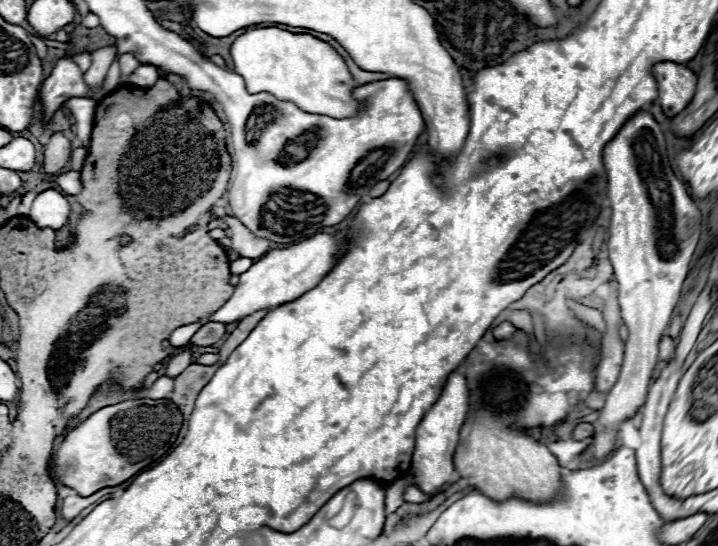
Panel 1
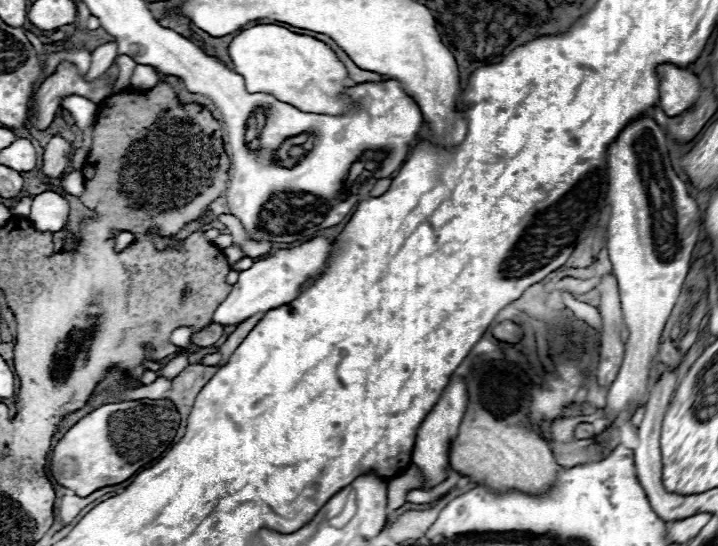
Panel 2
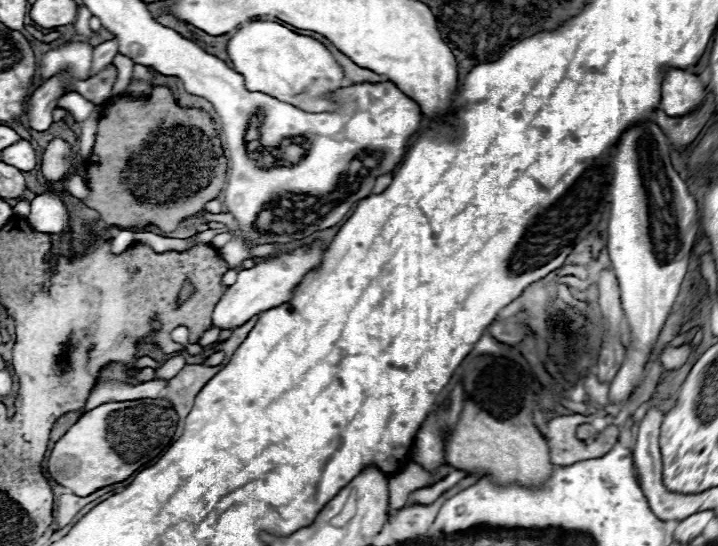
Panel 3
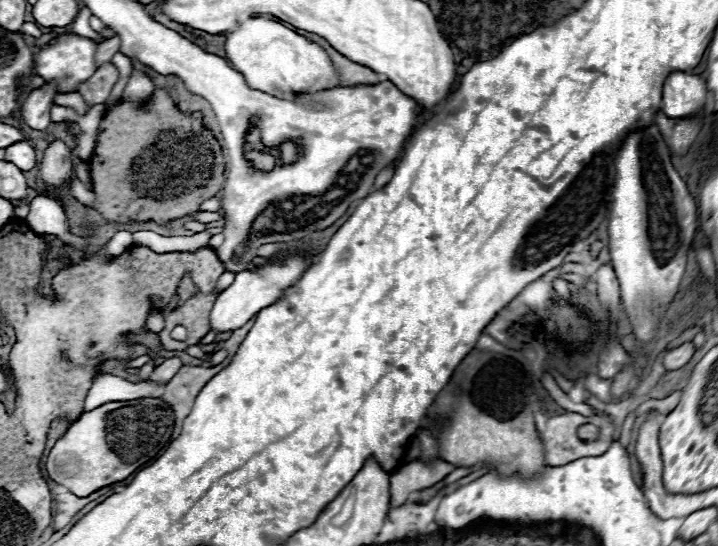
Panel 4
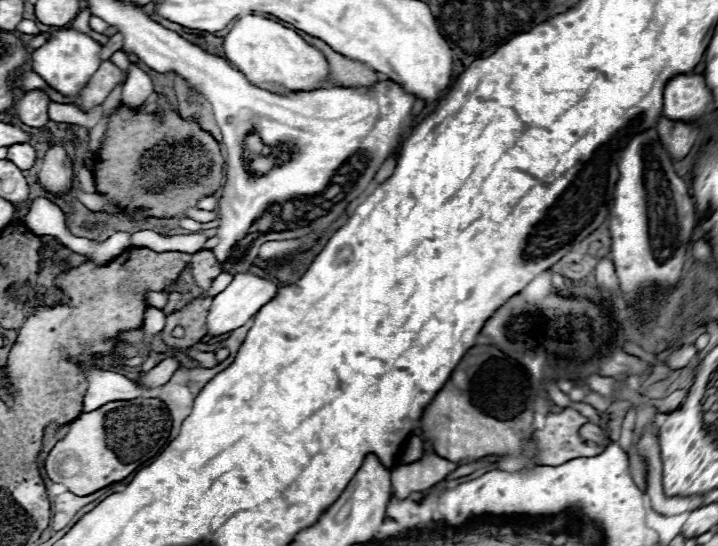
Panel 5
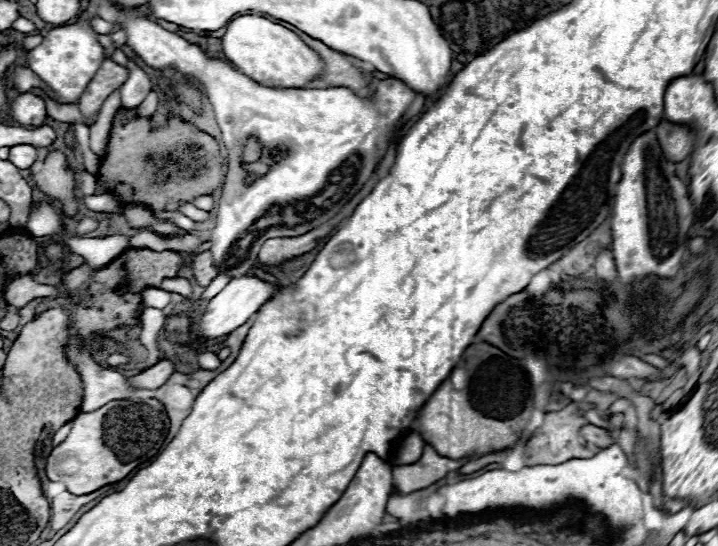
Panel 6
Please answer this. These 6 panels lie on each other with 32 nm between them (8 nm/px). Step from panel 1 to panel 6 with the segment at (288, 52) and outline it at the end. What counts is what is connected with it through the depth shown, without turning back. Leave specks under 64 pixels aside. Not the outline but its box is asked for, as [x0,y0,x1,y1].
[222,14,322,88]

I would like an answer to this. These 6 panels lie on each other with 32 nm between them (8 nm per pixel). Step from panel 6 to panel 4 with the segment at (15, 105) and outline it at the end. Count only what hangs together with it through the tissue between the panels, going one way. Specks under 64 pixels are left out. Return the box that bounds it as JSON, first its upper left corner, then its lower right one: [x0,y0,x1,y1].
[20,84,56,130]

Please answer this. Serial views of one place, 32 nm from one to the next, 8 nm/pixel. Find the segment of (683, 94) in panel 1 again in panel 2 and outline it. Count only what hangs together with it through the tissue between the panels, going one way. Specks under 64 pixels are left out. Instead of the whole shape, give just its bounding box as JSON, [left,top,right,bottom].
[658,64,700,116]

